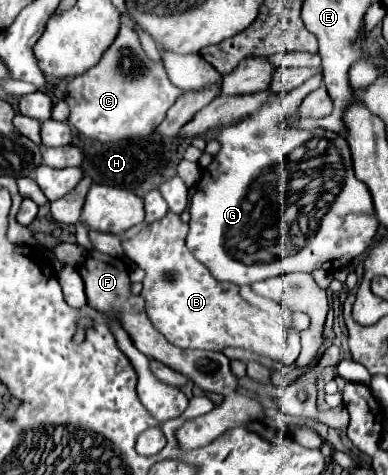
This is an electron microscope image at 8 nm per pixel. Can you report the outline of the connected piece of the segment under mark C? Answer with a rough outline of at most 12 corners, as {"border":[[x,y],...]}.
{"border":[[122,23],[62,99],[102,143],[150,135],[182,89]]}

